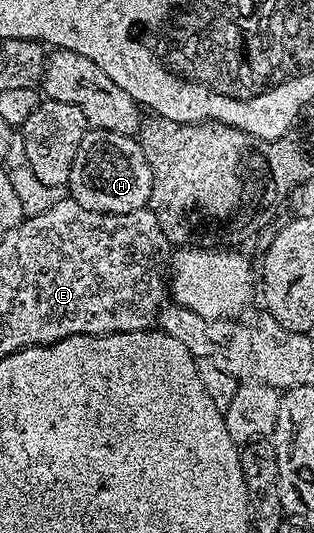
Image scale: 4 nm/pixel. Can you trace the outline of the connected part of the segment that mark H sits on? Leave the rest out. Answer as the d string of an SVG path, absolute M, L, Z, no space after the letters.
M103 134L84 155L80 169L70 175L68 191L84 209L105 211L107 215L132 213L149 204L152 193L153 169L147 160L141 142L128 135Z

